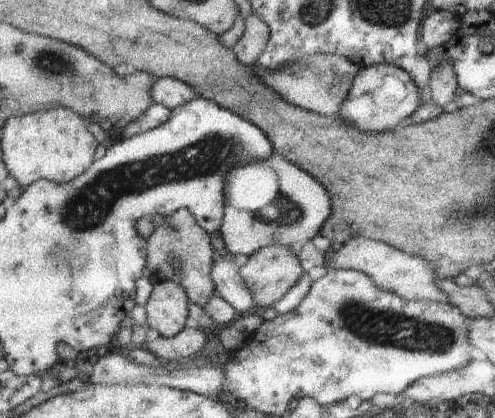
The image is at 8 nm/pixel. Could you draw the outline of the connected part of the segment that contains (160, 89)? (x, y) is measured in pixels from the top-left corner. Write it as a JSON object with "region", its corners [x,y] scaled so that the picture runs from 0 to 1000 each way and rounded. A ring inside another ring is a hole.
{"region":[[[313,179],[313,201],[305,225],[311,246],[341,254],[343,263],[354,263],[378,244],[400,232],[394,215],[380,199],[368,196],[352,184],[329,184]]]}

